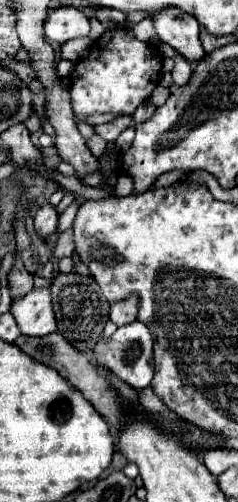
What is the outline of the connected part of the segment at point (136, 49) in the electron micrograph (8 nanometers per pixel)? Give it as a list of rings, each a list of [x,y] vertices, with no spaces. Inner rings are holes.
[[[119,30],[99,38],[87,58],[83,58],[71,72],[71,106],[75,122],[87,122],[91,126],[111,122],[119,116],[133,116],[139,104],[149,100],[157,86],[161,72],[161,56],[157,48],[147,42],[139,42],[131,32]]]

